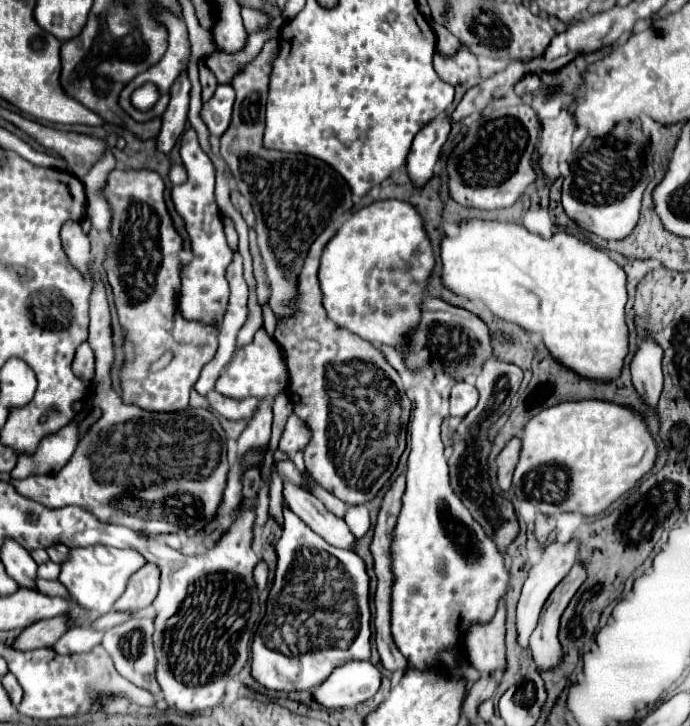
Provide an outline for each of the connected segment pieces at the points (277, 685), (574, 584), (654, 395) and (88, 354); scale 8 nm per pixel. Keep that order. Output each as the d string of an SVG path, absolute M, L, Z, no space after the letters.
M284 507L284 533L280 537L280 541L276 543L276 553L278 553L278 567L276 567L276 579L274 579L274 585L270 589L270 597L268 597L268 603L266 603L266 617L260 621L260 627L254 635L254 641L252 641L252 675L254 679L272 689L272 691L312 691L316 689L324 679L328 679L328 675L348 663L348 661L368 661L370 659L370 607L368 607L368 575L366 575L366 569L364 569L364 561L350 549L340 549L340 547L334 547L330 545L328 541L324 541L320 535L316 535L306 523L302 523L288 507Z
M578 559L576 567L570 569L570 573L558 583L558 587L548 597L548 603L544 605L544 613L540 615L540 623L530 637L530 651L532 651L534 667L538 671L552 671L562 663L564 651L558 639L560 619L568 603L572 601L574 593L580 589L580 585L586 579L588 579L586 567L582 559Z
M640 341L638 351L632 359L632 385L642 399L642 403L650 409L658 407L658 399L662 393L662 351L652 341Z
M84 341L78 349L76 349L76 357L72 363L72 371L78 379L82 379L88 387L94 379L94 353L92 347L88 345L88 341Z

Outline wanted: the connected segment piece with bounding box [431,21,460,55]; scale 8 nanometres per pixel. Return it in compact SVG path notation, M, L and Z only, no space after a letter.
M434 21L431 23L436 34L436 51L441 55L454 55L460 49L460 41L456 39L443 25Z

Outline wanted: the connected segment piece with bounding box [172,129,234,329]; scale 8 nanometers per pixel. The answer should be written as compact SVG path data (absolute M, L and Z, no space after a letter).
M188 129L182 135L180 157L186 167L188 179L186 179L186 183L172 187L172 201L174 201L178 215L184 221L184 227L186 227L186 233L190 239L192 259L190 259L190 263L180 265L178 309L180 309L180 315L188 321L198 321L204 327L220 329L220 323L224 321L224 315L226 315L228 297L230 297L226 269L232 263L234 255L226 243L222 213L220 213L220 209L216 205L216 197L214 197L214 165L212 165L210 157L202 151L194 129Z

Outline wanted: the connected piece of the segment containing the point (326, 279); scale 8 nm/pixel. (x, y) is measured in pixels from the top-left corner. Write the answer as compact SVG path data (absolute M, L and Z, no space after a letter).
M386 199L386 201L376 201L368 207L358 209L356 213L352 213L352 217L348 221L344 221L340 225L340 229L336 231L336 235L326 243L324 251L322 251L322 259L320 259L320 269L318 269L318 281L320 281L320 289L322 289L322 305L328 313L328 317L338 323L340 327L346 327L348 331L356 333L362 339L368 339L372 343L382 343L386 340L386 345L391 347L404 347L407 345L407 338L412 332L412 327L416 327L418 319L420 319L420 303L424 299L424 287L426 287L426 279L434 269L434 253L430 247L430 241L422 229L422 219L416 213L416 209L410 203L404 201L396 201L396 199Z

